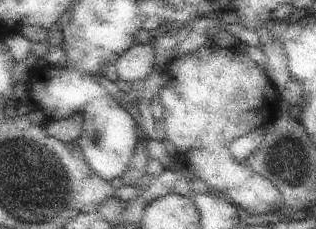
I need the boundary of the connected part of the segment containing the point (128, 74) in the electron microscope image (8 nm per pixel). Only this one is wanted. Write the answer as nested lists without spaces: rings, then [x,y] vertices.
[[[151,43],[135,44],[115,62],[116,70],[123,81],[137,81],[156,71],[156,55]]]

